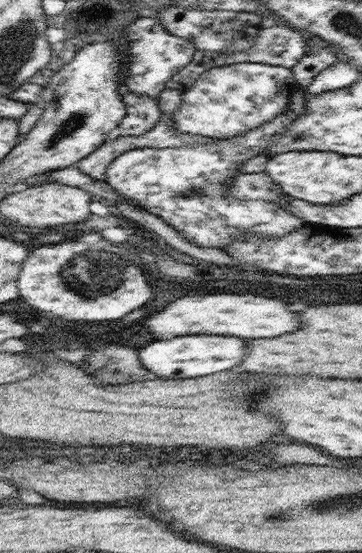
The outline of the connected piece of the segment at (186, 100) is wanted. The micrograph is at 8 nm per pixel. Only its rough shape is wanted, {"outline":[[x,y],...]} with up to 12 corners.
{"outline":[[210,68],[172,111],[182,134],[250,132],[286,109],[292,69]]}

